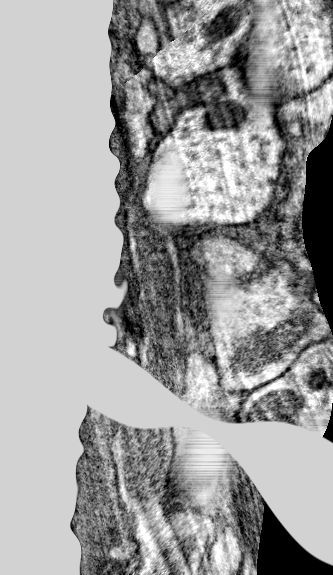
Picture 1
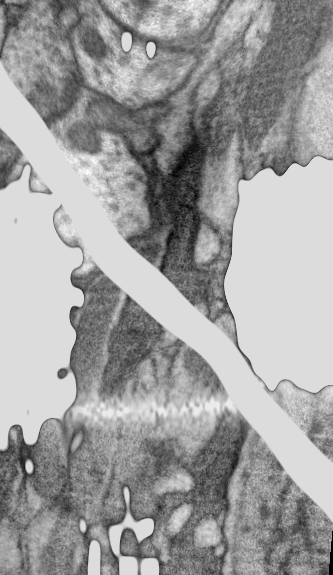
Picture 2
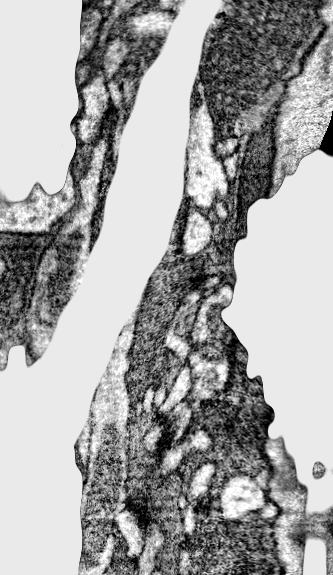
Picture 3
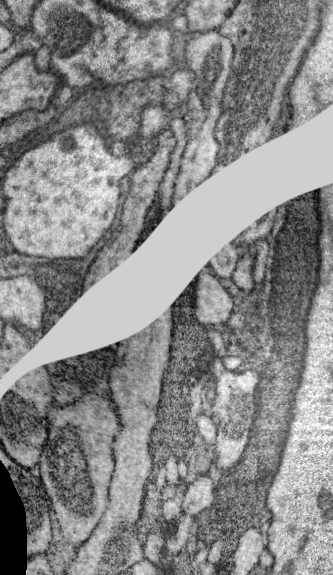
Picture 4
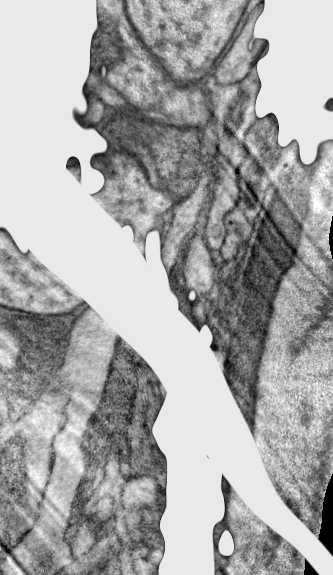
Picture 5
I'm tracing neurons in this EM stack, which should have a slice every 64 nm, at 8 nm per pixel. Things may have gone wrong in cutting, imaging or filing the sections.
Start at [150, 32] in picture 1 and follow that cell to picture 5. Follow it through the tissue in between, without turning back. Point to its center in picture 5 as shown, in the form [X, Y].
[210, 144]

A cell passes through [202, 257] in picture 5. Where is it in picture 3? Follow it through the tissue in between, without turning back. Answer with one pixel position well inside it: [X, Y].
[198, 233]

